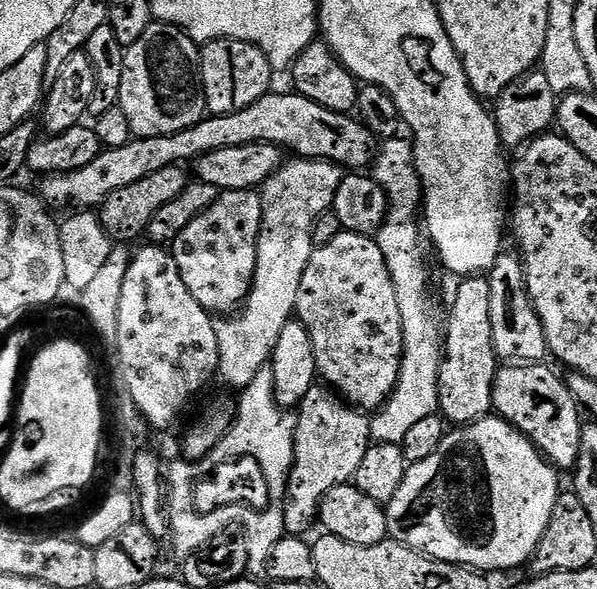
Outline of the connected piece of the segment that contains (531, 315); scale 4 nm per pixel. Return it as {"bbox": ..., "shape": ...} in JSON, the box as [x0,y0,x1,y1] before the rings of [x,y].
{"bbox":[487,252,550,363],"shape":[[[502,252],[487,276],[491,287],[491,333],[498,358],[505,363],[544,362],[550,356],[549,344],[525,282],[524,261],[516,252]]]}

